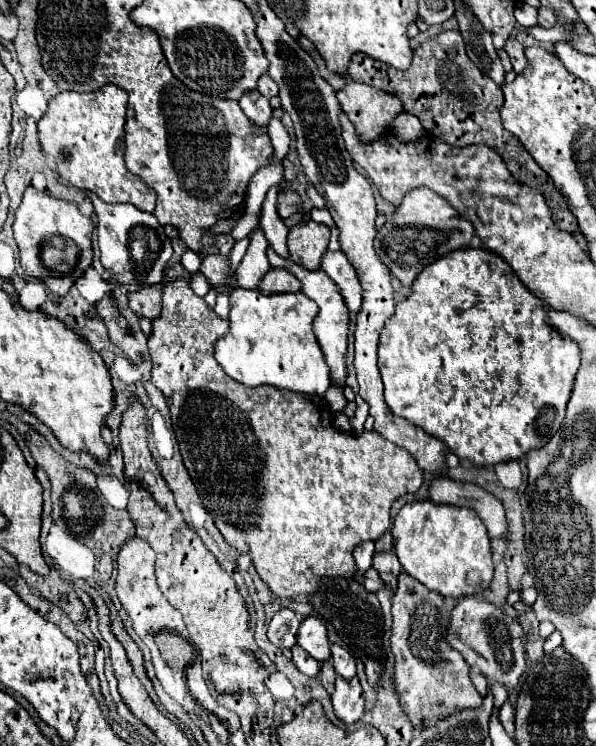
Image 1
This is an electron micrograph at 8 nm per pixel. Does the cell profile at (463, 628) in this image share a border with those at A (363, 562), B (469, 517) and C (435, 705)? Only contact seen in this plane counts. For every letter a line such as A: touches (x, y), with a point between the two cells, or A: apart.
A: apart
B: touches (467, 595)
C: touches (451, 646)

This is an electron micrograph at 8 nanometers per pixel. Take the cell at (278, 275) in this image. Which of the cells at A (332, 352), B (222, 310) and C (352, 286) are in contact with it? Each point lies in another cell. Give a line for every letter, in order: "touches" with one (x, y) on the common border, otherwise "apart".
A: touches (292, 274)
B: apart
C: apart

